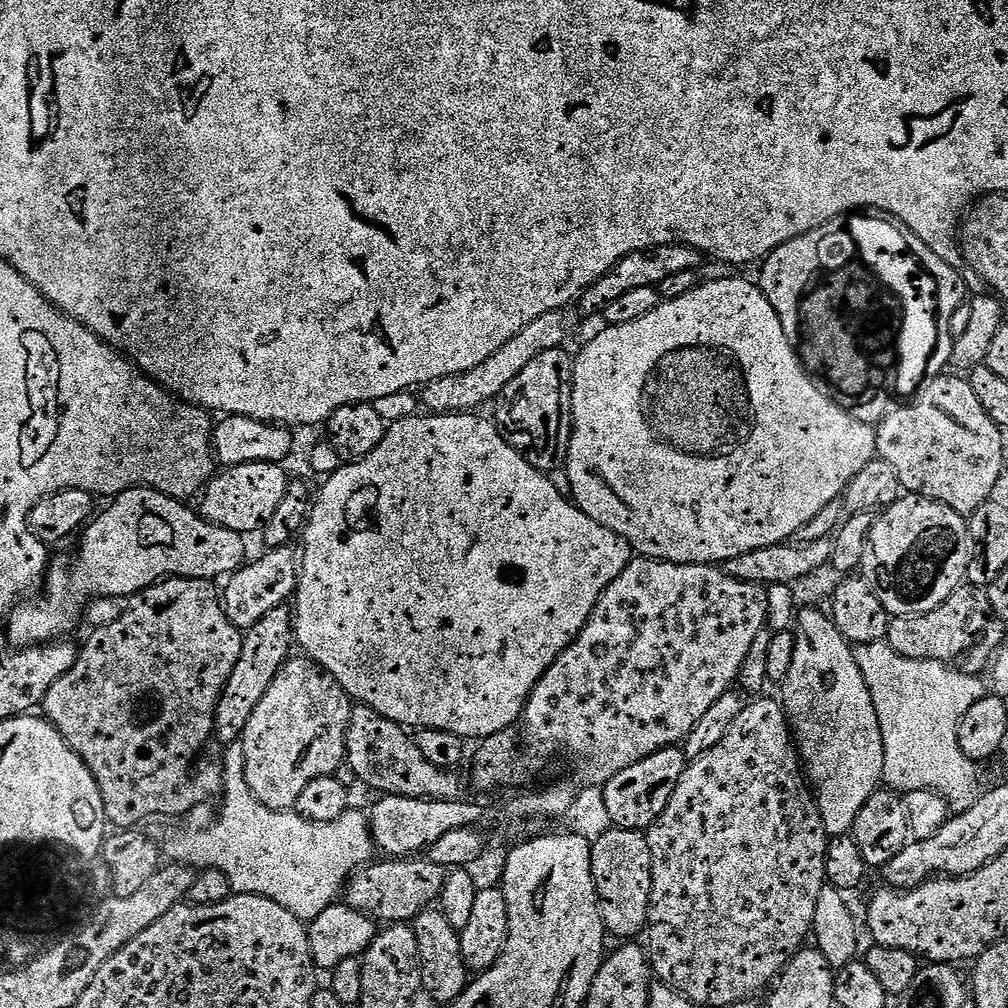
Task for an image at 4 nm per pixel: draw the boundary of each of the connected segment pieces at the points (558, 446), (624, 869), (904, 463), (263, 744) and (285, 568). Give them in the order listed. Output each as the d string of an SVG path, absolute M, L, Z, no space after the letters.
M561 346L558 348L551 348L550 350L546 350L542 354L538 354L527 366L522 369L522 371L518 374L518 378L514 378L511 382L506 385L506 387L502 390L502 394L495 401L494 407L496 407L496 416L494 415L494 423L497 428L500 429L500 435L503 439L508 441L510 447L514 449L514 451L524 458L524 461L527 462L531 468L536 468L538 471L542 473L547 473L549 471L548 468L552 468L555 464L563 465L565 463L566 457L568 455L568 443L570 442L570 438L572 437L572 365L574 361L573 353L567 352L567 347Z
M612 826L592 844L592 877L600 898L604 931L609 937L621 936L624 942L643 933L648 926L652 893L652 859L648 837L644 832L631 832Z
M932 374L928 379L916 389L915 396L911 397L901 408L896 408L884 421L881 422L880 428L875 429L876 433L876 450L879 459L885 460L893 467L894 474L900 479L900 487L905 493L915 494L917 496L926 496L930 500L936 500L940 504L945 504L947 508L952 508L956 513L963 517L969 517L978 506L982 505L988 499L993 497L993 492L998 484L998 480L1004 468L1004 442L1002 440L1003 431L999 425L985 413L981 403L978 402L977 396L973 392L972 385L963 377L956 374L952 376L940 376L944 374Z
M289 658L254 708L242 735L245 748L245 780L263 807L283 812L295 809L298 798L314 778L339 773L345 763L344 739L354 704L344 687L314 660Z
M284 544L275 547L272 552L251 563L243 565L233 573L222 594L222 603L228 620L236 628L247 630L258 623L268 612L276 607L285 605L294 595L299 583L300 556L294 549Z

